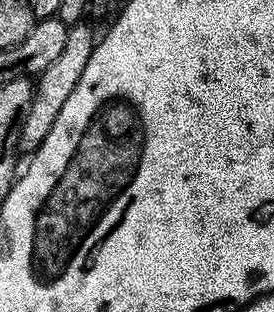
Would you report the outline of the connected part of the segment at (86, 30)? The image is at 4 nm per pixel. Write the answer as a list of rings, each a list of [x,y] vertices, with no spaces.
[[[87,23],[70,26],[65,35],[65,48],[57,55],[57,60],[49,63],[45,71],[41,71],[39,76],[34,78],[33,103],[29,103],[29,115],[25,115],[25,123],[21,127],[19,136],[19,148],[24,154],[34,154],[36,149],[41,147],[45,135],[53,131],[53,123],[57,123],[57,115],[61,115],[61,107],[65,107],[69,95],[73,95],[73,87],[85,75],[85,67],[89,64],[89,59],[93,55],[97,44],[97,33],[87,26]]]

